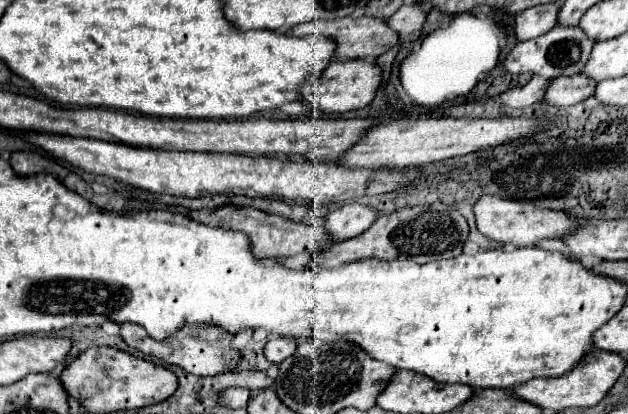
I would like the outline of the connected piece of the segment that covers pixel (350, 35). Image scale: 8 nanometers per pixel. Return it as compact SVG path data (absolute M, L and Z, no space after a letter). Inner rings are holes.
M368 16L306 22L306 24L300 24L300 26L294 26L288 30L288 36L310 36L310 34L320 34L320 36L326 36L326 38L336 42L334 60L368 60L368 62L374 62L380 54L388 52L398 42L396 32L392 32L386 26L386 22L382 22L378 18L368 18Z

